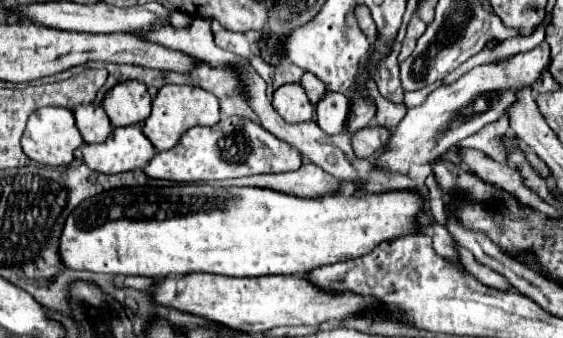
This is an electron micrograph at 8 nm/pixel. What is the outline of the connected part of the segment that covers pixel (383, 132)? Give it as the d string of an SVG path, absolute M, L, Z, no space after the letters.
M379 125L359 129L351 137L355 155L359 159L371 159L371 155L375 155L375 151L379 151L379 147L383 147L383 143L387 143L387 135L391 135L391 133Z

